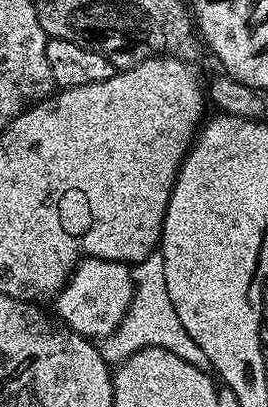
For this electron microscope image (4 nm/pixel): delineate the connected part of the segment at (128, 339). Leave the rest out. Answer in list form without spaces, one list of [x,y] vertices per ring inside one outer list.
[[[159,253],[150,255],[148,259],[134,264],[133,294],[126,304],[124,317],[120,320],[119,326],[101,343],[103,357],[108,364],[118,364],[142,347],[160,347],[169,349],[169,353],[177,353],[177,357],[198,367],[206,368],[208,366],[201,345],[197,345],[197,341],[193,341],[193,337],[189,337],[189,333],[185,333],[185,325],[181,325],[181,317],[177,317],[177,309],[173,309],[173,301],[169,301],[164,273],[163,256]]]

